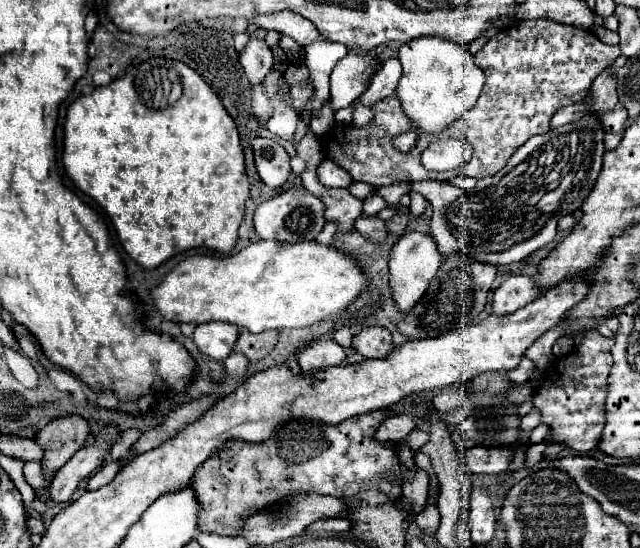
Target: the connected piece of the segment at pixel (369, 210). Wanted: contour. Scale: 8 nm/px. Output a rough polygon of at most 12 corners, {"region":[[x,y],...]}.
{"region":[[378,196],[364,200],[362,216],[376,216],[388,204]]}

